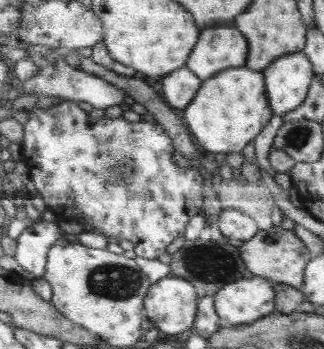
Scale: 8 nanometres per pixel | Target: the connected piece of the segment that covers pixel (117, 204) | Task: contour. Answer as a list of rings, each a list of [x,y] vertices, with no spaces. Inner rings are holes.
[[[63,101],[60,104],[42,109],[34,107],[28,120],[25,131],[25,140],[22,143],[22,160],[28,166],[28,175],[34,180],[39,192],[42,194],[48,208],[56,214],[58,219],[74,220],[84,218],[86,222],[98,228],[109,237],[115,239],[118,237],[130,240],[135,244],[137,256],[158,260],[168,252],[172,242],[180,236],[185,236],[190,221],[198,215],[202,215],[206,204],[206,178],[201,170],[196,166],[191,168],[182,168],[174,160],[174,151],[176,151],[173,137],[165,130],[164,125],[160,122],[153,124],[148,121],[132,121],[127,116],[118,118],[104,117],[99,121],[92,120],[89,112],[82,110],[80,104],[74,101]]]

